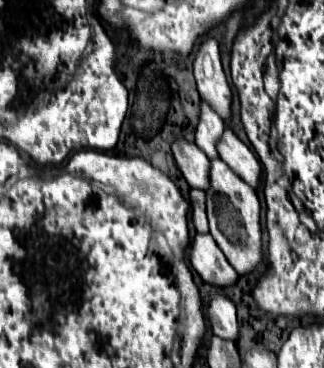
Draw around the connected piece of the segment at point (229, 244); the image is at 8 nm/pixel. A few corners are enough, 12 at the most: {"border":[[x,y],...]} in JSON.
{"border":[[211,160],[211,236],[239,276],[265,258],[255,190]]}

